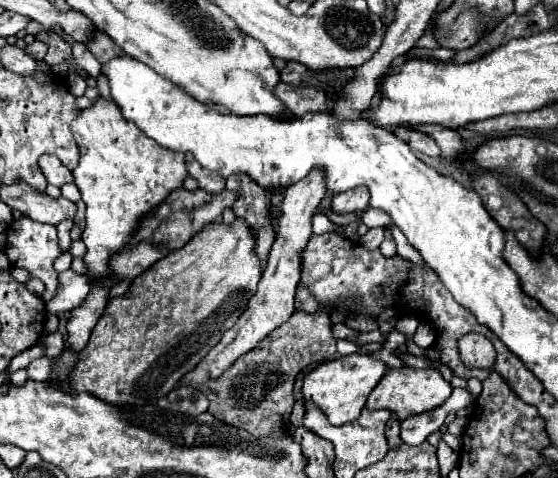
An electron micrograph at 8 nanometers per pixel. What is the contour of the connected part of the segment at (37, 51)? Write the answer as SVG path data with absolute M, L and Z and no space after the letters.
M34 40L32 44L26 46L26 54L30 54L34 60L44 60L46 50L48 50L48 46L44 42L38 42L38 40Z

